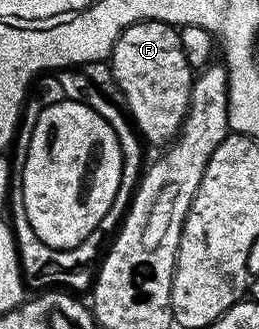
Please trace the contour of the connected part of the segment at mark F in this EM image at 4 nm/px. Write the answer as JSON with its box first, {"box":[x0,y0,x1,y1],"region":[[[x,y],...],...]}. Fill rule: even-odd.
{"box":[110,19,194,145],"region":[[[153,19],[130,25],[118,37],[110,56],[110,62],[116,83],[121,93],[124,94],[124,102],[137,132],[147,142],[149,139],[150,142],[161,143],[161,145],[171,143],[180,134],[180,126],[183,125],[188,112],[194,78],[194,68],[186,61],[186,53],[182,53],[179,30],[171,23],[159,23]]]}

